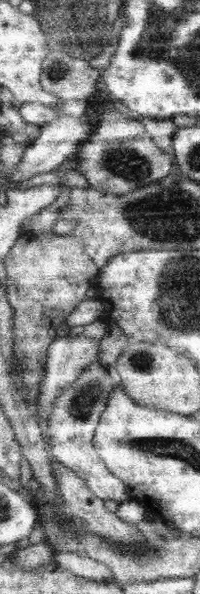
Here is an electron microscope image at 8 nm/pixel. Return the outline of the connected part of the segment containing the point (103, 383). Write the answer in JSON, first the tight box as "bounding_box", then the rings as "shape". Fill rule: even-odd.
{"bounding_box":[45,363,132,505],"shape":[[[90,363],[78,379],[74,379],[70,388],[63,390],[61,397],[54,401],[52,413],[48,415],[48,427],[45,438],[51,458],[56,458],[62,465],[74,470],[78,476],[86,480],[90,491],[103,500],[114,500],[118,505],[132,499],[129,496],[126,484],[112,474],[108,466],[102,461],[93,445],[95,429],[99,424],[100,416],[104,411],[108,397],[116,387],[122,387],[117,372],[111,368],[103,368],[101,363]]]}

